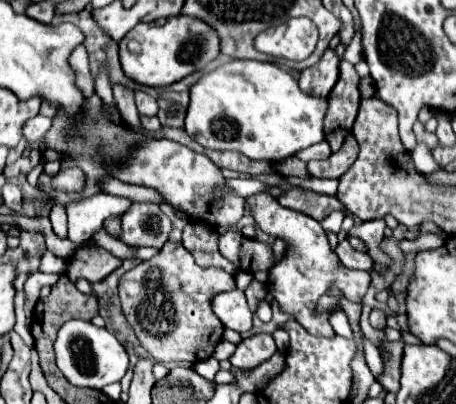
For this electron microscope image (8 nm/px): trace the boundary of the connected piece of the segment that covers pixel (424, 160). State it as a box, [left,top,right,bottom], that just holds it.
[410,143,440,173]

